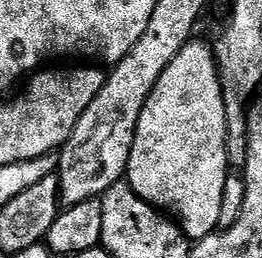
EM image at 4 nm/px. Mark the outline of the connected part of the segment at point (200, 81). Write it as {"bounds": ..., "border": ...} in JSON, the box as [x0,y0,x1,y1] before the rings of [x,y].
{"bounds":[125,38,228,242],"border":[[[194,38],[182,47],[176,58],[172,58],[164,74],[160,74],[148,102],[144,102],[125,179],[138,197],[173,217],[187,240],[197,242],[219,231],[223,223],[221,220],[222,203],[226,200],[226,168],[228,169],[226,107],[222,97],[222,83],[218,77],[218,64],[214,61],[213,47],[209,43],[201,44],[198,38]]]}

